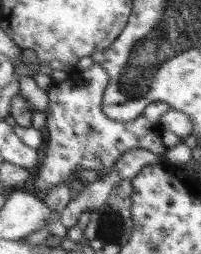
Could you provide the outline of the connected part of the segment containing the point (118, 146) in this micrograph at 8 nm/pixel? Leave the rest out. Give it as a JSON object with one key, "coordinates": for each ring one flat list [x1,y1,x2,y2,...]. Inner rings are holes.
{"coordinates":[[89,60,67,74,68,79,65,82,53,81,53,86,47,91,49,108,44,130,45,146,41,152,40,167,33,177,37,193,41,197,55,185,67,180,78,167,101,172,102,178,129,149,143,148,156,154,165,151,157,131,158,120,170,109,166,102,152,102,137,120,112,121,101,110,102,97,109,86,110,78,98,63]]}

